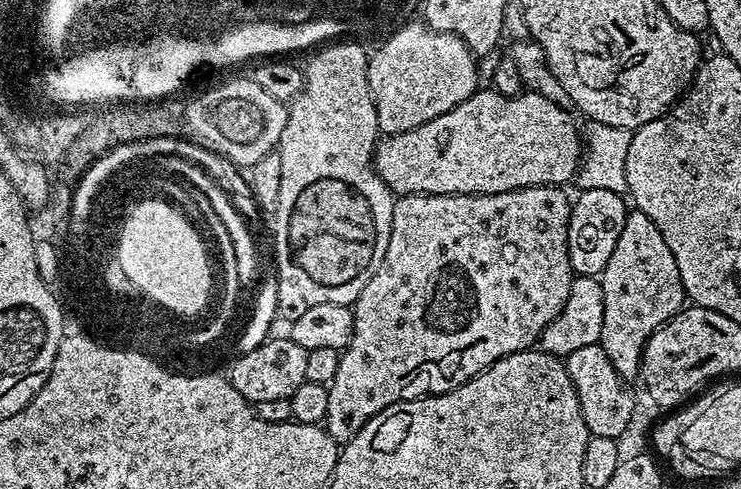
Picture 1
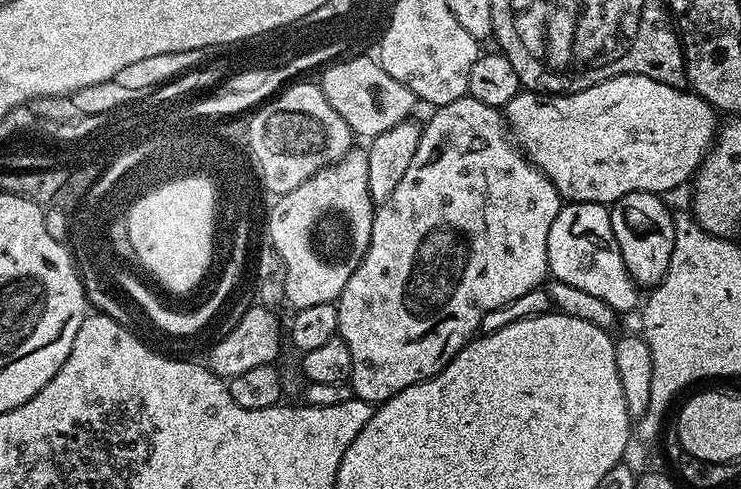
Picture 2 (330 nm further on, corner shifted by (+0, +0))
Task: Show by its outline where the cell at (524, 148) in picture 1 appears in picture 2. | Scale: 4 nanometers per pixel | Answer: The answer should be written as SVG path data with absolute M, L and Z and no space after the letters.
M631 72L612 76L581 92L549 94L521 90L502 109L506 123L525 156L545 172L565 201L610 206L631 192L665 194L689 183L718 136L718 113L691 90Z

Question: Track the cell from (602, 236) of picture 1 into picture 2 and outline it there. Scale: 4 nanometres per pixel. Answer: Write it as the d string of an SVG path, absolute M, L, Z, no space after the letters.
M565 203L558 218L554 218L554 226L550 226L546 254L549 273L555 279L566 282L566 286L578 286L578 290L586 290L586 294L602 298L602 302L606 302L606 306L610 306L617 314L637 311L642 292L626 270L626 262L622 262L622 250L618 250L612 229L612 214L605 205Z

